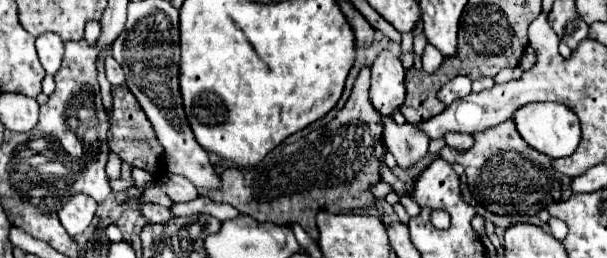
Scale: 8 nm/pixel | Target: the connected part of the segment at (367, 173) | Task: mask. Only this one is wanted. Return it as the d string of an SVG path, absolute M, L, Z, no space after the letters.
M365 64L353 84L347 104L329 124L291 134L265 158L265 164L259 164L259 168L223 170L219 176L221 186L217 190L199 188L199 196L231 204L241 214L255 216L255 220L267 220L279 226L297 222L311 238L317 238L315 212L319 208L327 208L335 214L373 208L375 196L371 186L379 182L383 130L379 114L369 102L369 76L369 64Z

